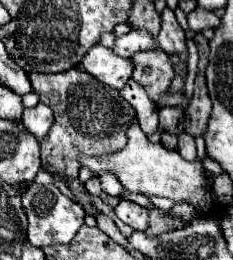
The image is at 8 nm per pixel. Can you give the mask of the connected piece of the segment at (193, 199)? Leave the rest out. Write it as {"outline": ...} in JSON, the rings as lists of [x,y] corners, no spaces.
{"outline":[[[136,122],[128,127],[126,135],[127,144],[118,152],[104,154],[98,158],[88,158],[86,154],[78,154],[80,166],[90,168],[94,174],[112,172],[130,192],[164,196],[176,202],[188,202],[194,204],[198,210],[206,210],[212,204],[212,194],[208,194],[204,188],[206,170],[202,168],[200,162],[186,162],[176,150],[168,150],[162,144],[152,144]]]}

